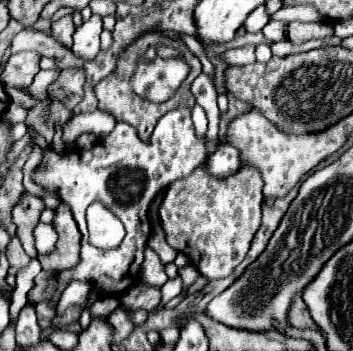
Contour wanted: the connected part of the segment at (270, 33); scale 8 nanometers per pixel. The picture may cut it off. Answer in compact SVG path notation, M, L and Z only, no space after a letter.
M270 21L270 23L262 29L262 33L264 33L264 37L266 37L270 43L274 43L274 41L284 41L284 39L286 39L286 29L288 29L288 23Z

